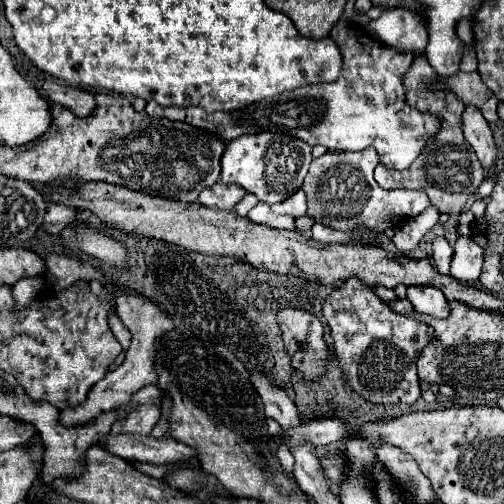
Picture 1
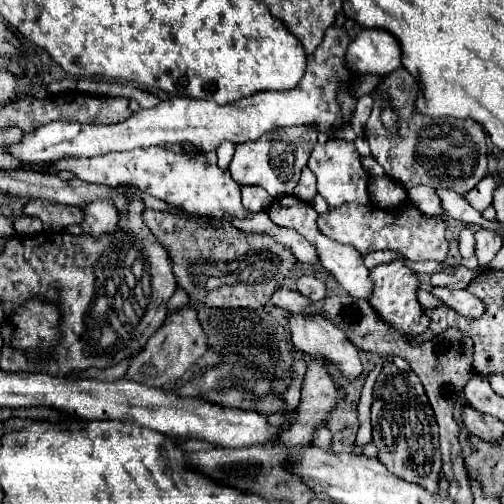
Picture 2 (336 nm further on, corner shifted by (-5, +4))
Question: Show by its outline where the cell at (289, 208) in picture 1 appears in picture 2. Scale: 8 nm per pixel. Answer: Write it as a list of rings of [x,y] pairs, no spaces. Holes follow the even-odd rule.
[[[308,166],[302,170],[302,176],[300,176],[298,184],[296,184],[294,194],[304,202],[312,202],[312,198],[316,194],[316,176],[312,174],[312,170]]]

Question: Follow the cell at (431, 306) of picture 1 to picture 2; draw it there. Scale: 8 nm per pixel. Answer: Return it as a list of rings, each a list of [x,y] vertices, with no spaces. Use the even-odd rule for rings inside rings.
[[[434,288],[432,294],[444,304],[460,312],[468,318],[480,318],[484,314],[484,302],[470,294],[468,290],[450,290],[450,288]]]

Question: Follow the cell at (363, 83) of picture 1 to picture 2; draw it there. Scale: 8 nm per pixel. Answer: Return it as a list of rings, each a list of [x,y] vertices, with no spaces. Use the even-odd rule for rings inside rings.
[[[328,28],[324,40],[312,56],[306,58],[306,72],[292,90],[264,90],[244,100],[218,106],[212,100],[194,98],[170,98],[154,108],[138,110],[128,120],[118,124],[80,124],[80,122],[48,122],[30,134],[24,134],[20,142],[6,146],[6,152],[16,160],[30,164],[54,162],[66,156],[102,156],[110,152],[130,152],[134,148],[148,148],[160,144],[194,144],[202,152],[216,150],[224,140],[234,144],[260,138],[268,130],[282,126],[318,124],[320,132],[334,134],[336,128],[348,124],[354,116],[356,98],[350,94],[354,76],[344,66],[346,48],[350,44],[348,34],[342,28]]]

